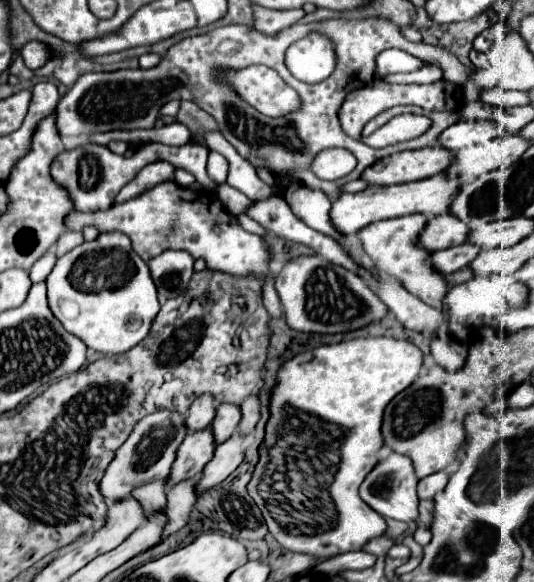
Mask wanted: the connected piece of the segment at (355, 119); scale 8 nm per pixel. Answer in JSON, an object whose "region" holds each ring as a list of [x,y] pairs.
{"region":[[[376,79],[374,83],[352,91],[342,109],[340,109],[340,123],[344,131],[358,131],[362,133],[362,127],[376,117],[378,113],[382,113],[384,109],[390,109],[394,105],[418,105],[426,111],[444,111],[448,109],[448,91],[444,87],[444,81],[436,81],[436,83],[428,83],[428,85],[392,85],[392,83],[384,83],[382,79]]]}

